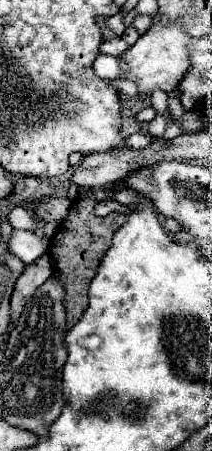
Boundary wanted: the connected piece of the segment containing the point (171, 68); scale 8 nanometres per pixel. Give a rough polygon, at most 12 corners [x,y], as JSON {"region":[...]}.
{"region":[[151,25],[121,59],[139,89],[173,91],[191,67],[189,35]]}

